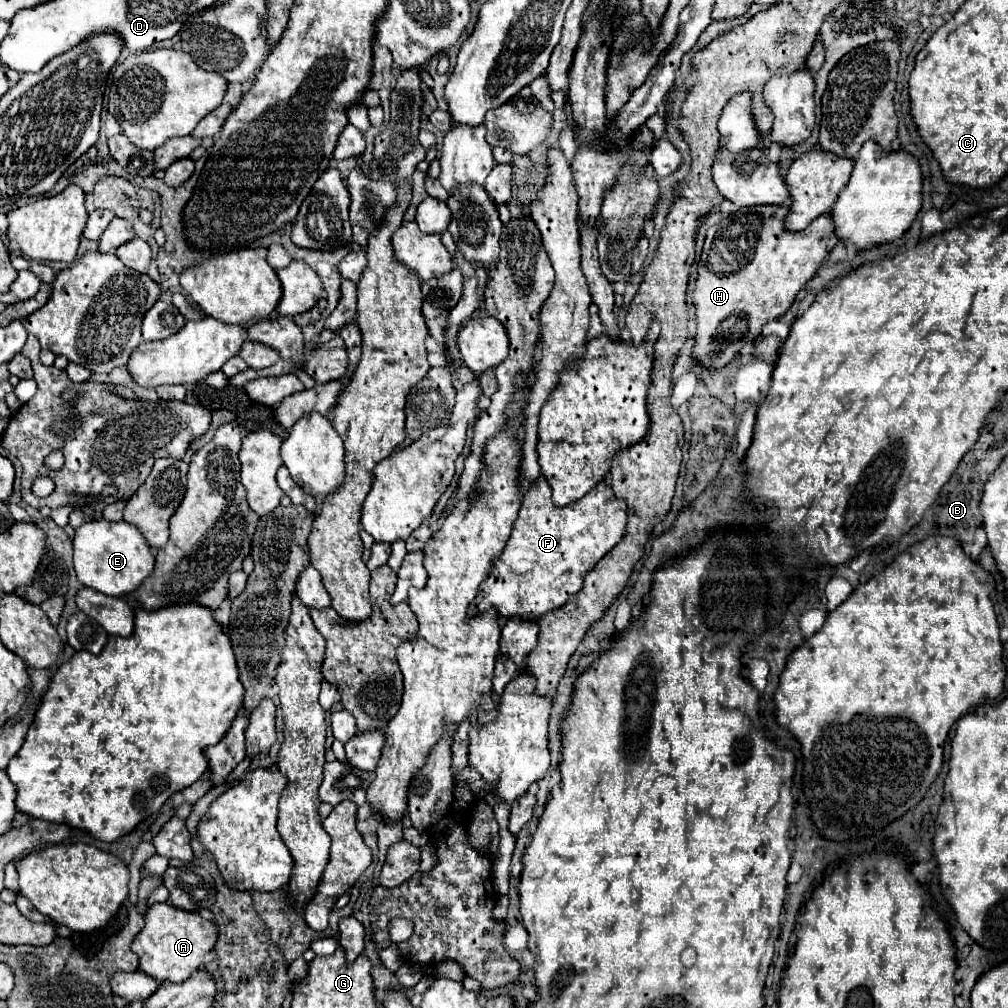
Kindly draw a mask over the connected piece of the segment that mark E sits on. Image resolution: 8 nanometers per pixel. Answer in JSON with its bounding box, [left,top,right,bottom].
[73,519,153,597]

